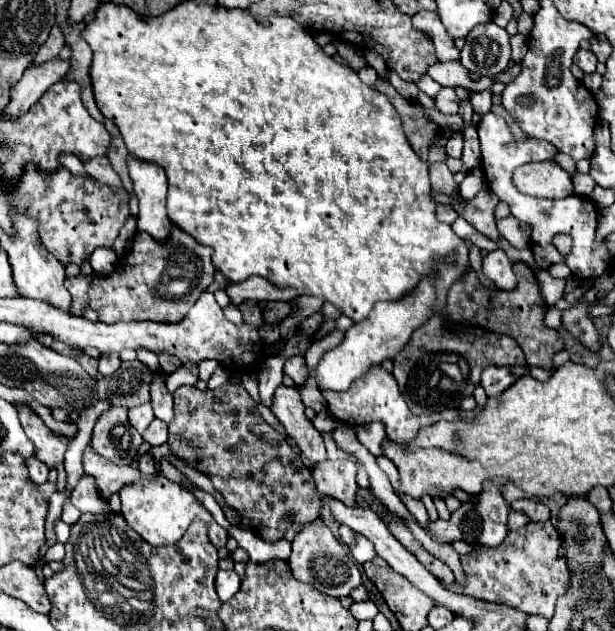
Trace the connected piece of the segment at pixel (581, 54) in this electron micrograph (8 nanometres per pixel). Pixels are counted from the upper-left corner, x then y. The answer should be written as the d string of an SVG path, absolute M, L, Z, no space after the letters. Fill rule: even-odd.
M580 49L580 51L576 53L576 65L578 65L584 73L594 73L594 71L596 71L596 63L598 63L598 59L596 59L596 55L594 55L592 51Z

